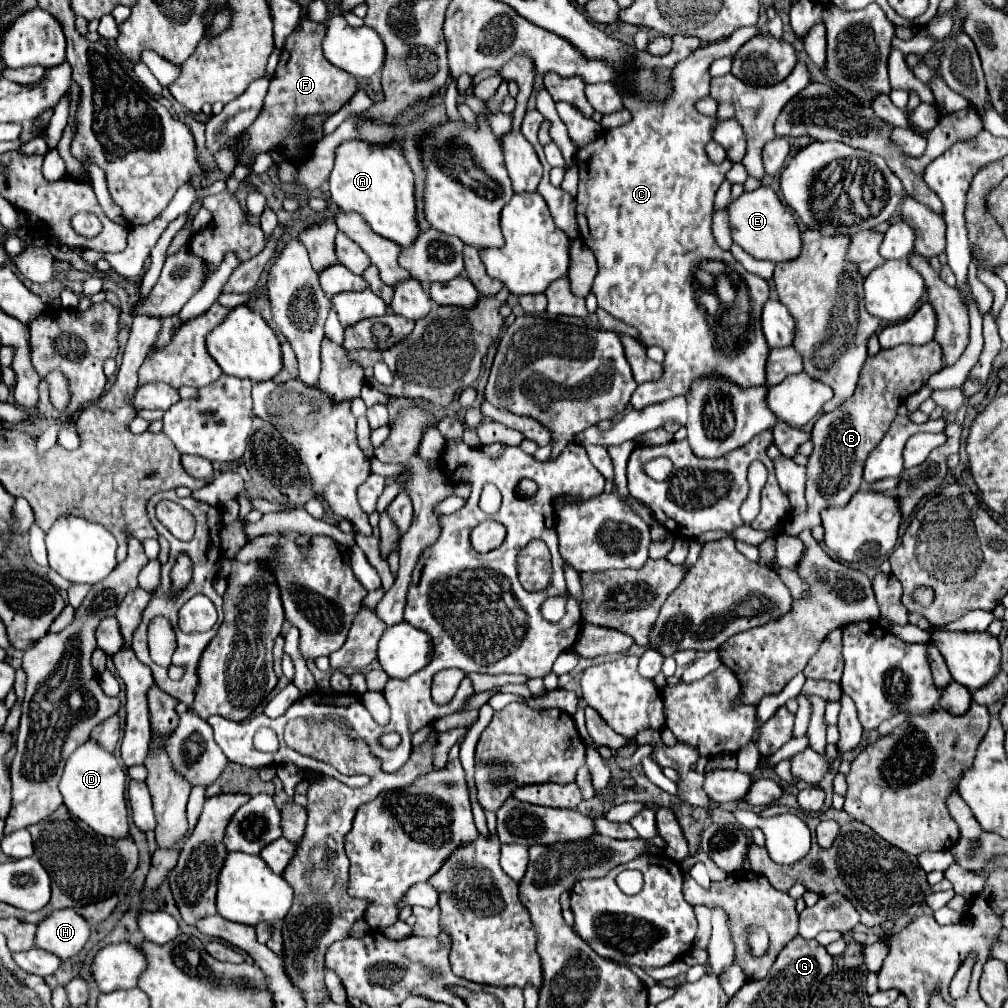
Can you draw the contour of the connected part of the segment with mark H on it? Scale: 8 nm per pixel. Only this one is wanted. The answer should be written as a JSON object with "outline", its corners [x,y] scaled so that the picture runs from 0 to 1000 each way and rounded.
{"outline":[[[60,902],[38,918],[36,938],[65,953],[81,943],[87,930],[87,914],[79,910],[73,902]]]}

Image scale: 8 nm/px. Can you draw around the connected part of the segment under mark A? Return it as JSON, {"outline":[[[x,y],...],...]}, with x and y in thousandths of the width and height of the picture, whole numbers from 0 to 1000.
{"outline":[[[355,138],[343,140],[333,148],[333,162],[327,174],[327,193],[329,199],[339,209],[351,209],[361,215],[361,219],[373,229],[375,233],[395,241],[397,245],[405,247],[415,237],[417,227],[413,219],[413,197],[411,197],[411,172],[401,158],[399,150],[393,146],[375,146],[375,144],[363,144]]]}

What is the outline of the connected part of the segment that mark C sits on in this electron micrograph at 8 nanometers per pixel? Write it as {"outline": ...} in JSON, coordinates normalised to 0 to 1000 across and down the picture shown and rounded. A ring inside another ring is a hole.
{"outline":[[[738,27],[726,33],[722,41],[702,43],[694,49],[690,49],[685,57],[675,61],[671,64],[667,74],[667,96],[663,96],[661,102],[649,102],[649,100],[637,100],[631,94],[617,94],[619,106],[627,112],[627,120],[603,128],[597,132],[587,144],[581,144],[573,148],[571,160],[573,160],[575,191],[571,193],[571,215],[581,217],[581,221],[573,221],[579,241],[585,245],[585,249],[591,253],[593,259],[593,271],[587,283],[587,291],[593,295],[593,303],[607,311],[611,316],[617,316],[623,322],[629,322],[635,328],[635,336],[641,342],[653,342],[659,346],[659,372],[653,378],[645,378],[633,382],[631,390],[627,392],[627,404],[631,408],[637,408],[643,402],[659,400],[671,392],[681,392],[685,388],[685,382],[702,372],[710,370],[712,374],[734,382],[736,386],[742,384],[756,384],[760,382],[760,356],[764,350],[762,340],[758,338],[758,330],[754,324],[754,311],[758,301],[764,295],[764,285],[758,277],[742,271],[724,249],[718,249],[712,245],[706,233],[706,211],[708,211],[708,193],[718,180],[722,168],[726,166],[724,160],[718,160],[714,164],[706,162],[698,150],[700,142],[706,138],[706,128],[712,122],[710,116],[694,114],[688,108],[690,100],[700,96],[704,92],[704,64],[718,57],[728,55],[744,37],[750,35],[750,27]],[[700,257],[712,257],[720,263],[726,263],[740,281],[746,297],[746,322],[748,332],[742,336],[734,352],[720,352],[716,346],[708,344],[710,332],[702,324],[700,311],[692,305],[688,299],[688,287],[687,287],[687,269],[694,263],[694,259]]]}

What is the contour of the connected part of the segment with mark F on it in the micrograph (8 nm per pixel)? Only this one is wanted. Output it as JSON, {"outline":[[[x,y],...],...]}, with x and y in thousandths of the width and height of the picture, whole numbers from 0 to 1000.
{"outline":[[[304,15],[298,21],[298,27],[286,37],[274,72],[268,78],[268,88],[262,96],[260,110],[256,118],[242,130],[248,134],[246,146],[240,150],[240,164],[246,164],[246,158],[250,152],[262,152],[262,150],[276,150],[280,152],[288,162],[300,164],[308,154],[312,144],[310,142],[292,142],[292,120],[298,116],[310,116],[310,114],[329,114],[335,108],[339,108],[355,90],[355,80],[331,66],[319,53],[319,39],[321,39],[321,23],[313,23],[306,19]]]}

